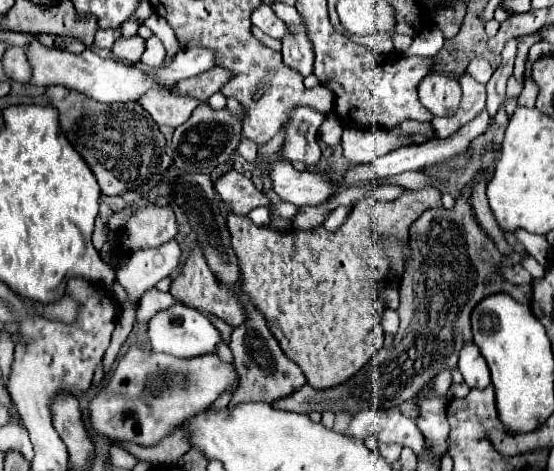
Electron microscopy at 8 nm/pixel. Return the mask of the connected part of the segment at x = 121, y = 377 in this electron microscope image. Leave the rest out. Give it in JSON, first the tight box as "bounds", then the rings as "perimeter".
{"bounds":[90,345,238,447],"perimeter":[[[130,345],[128,353],[118,359],[106,385],[98,389],[94,399],[90,399],[90,425],[104,437],[150,447],[174,433],[186,419],[206,411],[224,391],[232,393],[238,387],[238,379],[234,365],[222,361],[218,353],[180,359],[144,351],[140,345]]]}

